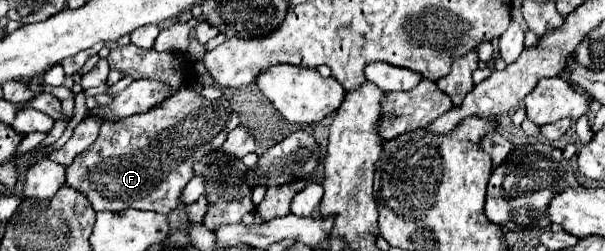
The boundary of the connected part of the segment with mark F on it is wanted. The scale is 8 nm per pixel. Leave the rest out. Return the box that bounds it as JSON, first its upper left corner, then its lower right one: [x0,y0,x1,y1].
[67,87,239,213]

